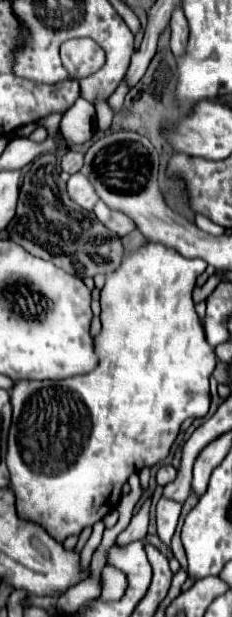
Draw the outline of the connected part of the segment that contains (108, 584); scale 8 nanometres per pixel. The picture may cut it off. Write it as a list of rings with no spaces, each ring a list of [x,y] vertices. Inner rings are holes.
[[[106,565],[102,569],[102,593],[98,599],[118,601],[124,595],[124,589],[126,589],[126,577],[114,565]]]

